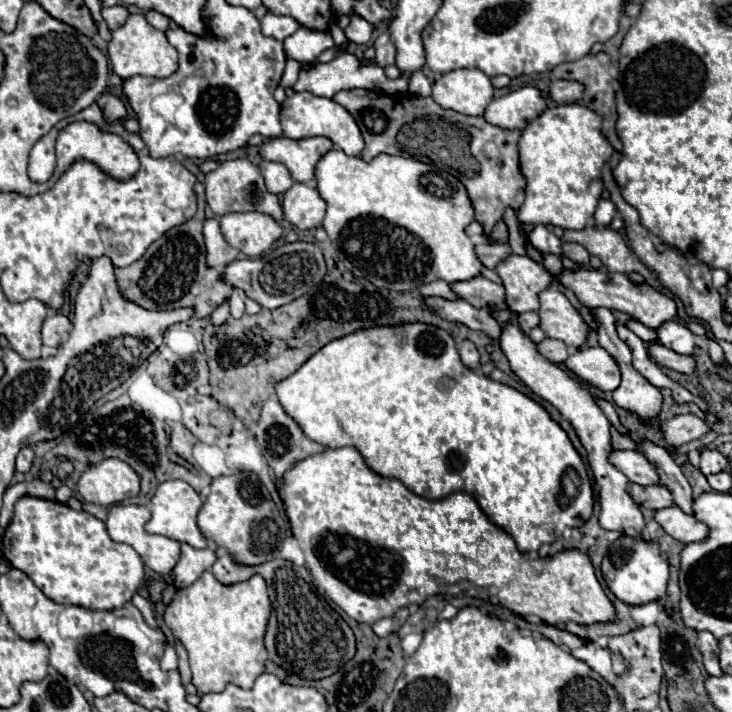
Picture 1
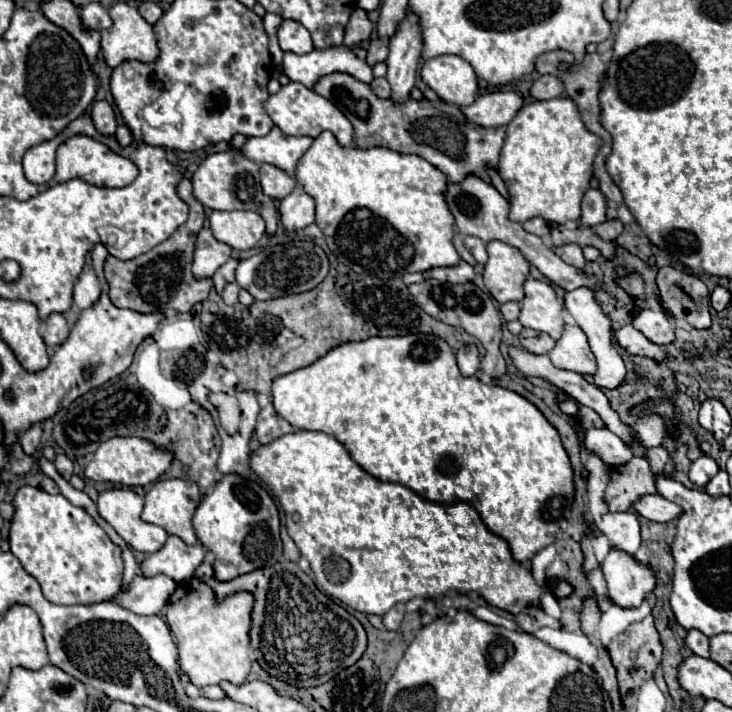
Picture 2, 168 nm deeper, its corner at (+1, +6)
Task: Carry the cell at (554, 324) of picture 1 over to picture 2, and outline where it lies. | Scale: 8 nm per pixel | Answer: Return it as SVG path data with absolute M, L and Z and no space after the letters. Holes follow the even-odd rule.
M528 278L524 282L524 298L520 300L518 320L524 328L546 332L548 336L558 340L566 322L562 300L556 296L550 284Z

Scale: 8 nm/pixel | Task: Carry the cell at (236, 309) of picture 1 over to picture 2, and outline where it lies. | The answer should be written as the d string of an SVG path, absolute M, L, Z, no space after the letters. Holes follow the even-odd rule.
M236 282L226 284L226 288L222 290L222 300L224 300L226 304L236 304L236 302L238 302L238 290L240 290L240 286L238 286Z

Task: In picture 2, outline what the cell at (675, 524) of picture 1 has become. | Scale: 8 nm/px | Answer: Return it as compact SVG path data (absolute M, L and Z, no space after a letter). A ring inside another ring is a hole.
M644 494L644 498L640 498L640 502L632 504L632 508L634 508L634 512L642 514L642 518L648 518L652 522L668 522L682 514L680 506L672 504L670 500L658 496L658 494Z

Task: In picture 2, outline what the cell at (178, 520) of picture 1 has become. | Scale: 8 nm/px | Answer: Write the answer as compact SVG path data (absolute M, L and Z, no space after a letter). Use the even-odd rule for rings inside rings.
M168 478L168 480L158 480L148 492L146 492L146 504L142 510L142 520L162 526L168 534L178 536L184 540L188 546L196 544L196 534L192 528L192 516L194 510L200 504L200 490L198 484L192 480L180 480L180 478Z

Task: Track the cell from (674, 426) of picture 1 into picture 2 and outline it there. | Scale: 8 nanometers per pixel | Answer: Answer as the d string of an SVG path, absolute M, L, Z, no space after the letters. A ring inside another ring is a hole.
M648 414L648 416L638 418L638 422L632 424L632 430L636 434L636 444L640 444L644 448L660 446L664 432L666 432L662 418L656 414Z

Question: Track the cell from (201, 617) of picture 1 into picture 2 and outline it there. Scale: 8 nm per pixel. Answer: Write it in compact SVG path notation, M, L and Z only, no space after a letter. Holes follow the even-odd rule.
M196 578L180 582L172 598L168 598L168 626L176 636L176 644L180 650L180 672L184 672L190 682L198 688L220 684L228 680L232 684L244 684L250 674L250 612L254 598L248 592L238 592L224 602L216 604L214 592L200 584Z

